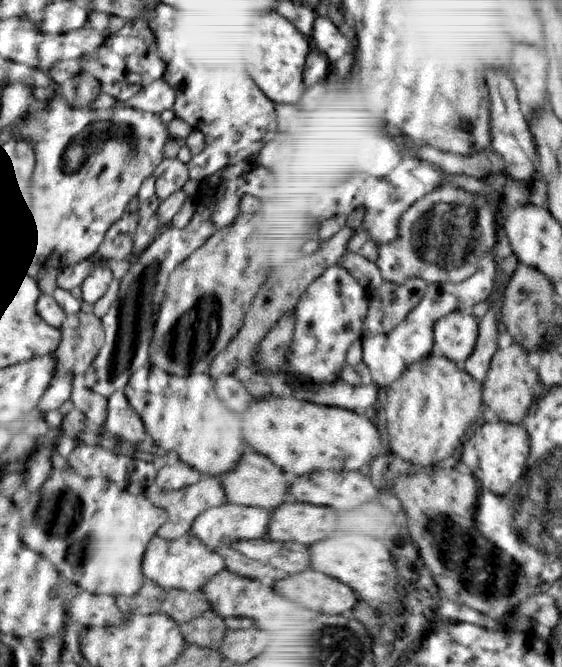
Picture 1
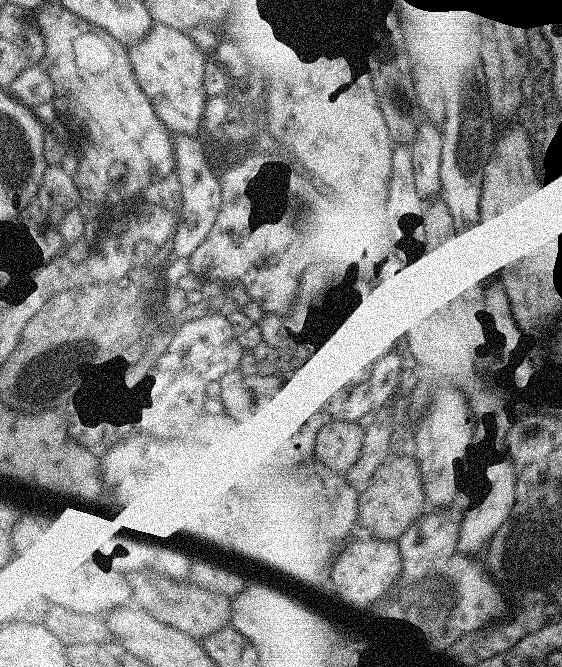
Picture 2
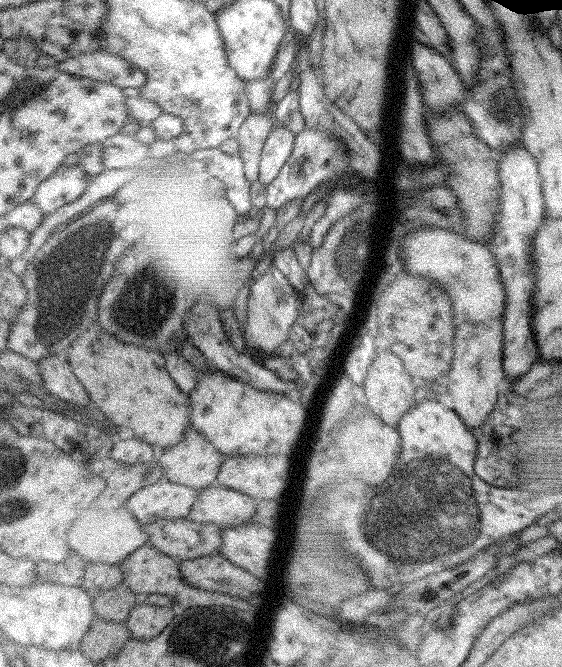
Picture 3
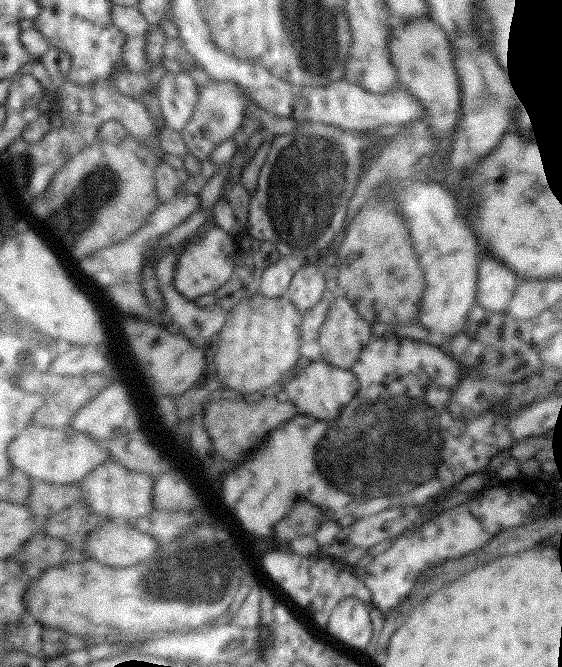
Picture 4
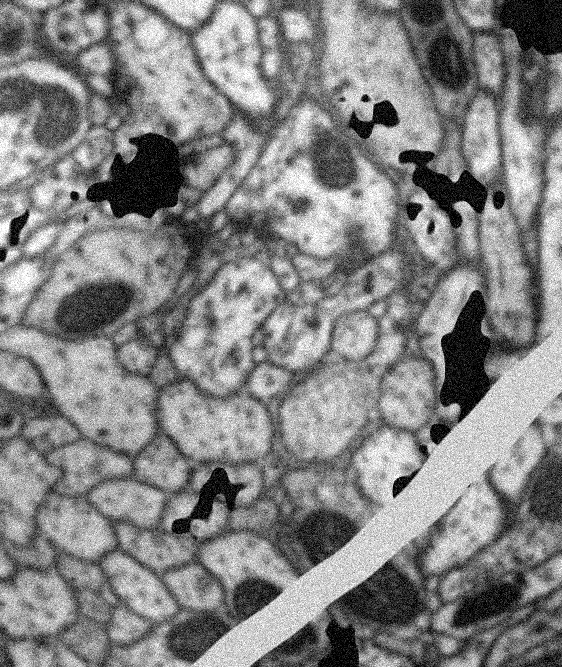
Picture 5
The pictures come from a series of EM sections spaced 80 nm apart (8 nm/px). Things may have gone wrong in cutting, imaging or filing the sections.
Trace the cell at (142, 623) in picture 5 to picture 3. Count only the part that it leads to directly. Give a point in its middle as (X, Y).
(143, 620)

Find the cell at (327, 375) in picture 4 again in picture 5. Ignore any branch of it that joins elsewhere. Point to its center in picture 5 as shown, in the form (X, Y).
(387, 467)

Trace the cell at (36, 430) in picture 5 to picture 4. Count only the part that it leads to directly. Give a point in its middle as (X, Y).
(79, 361)

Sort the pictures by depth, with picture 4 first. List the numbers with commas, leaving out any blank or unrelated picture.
4, 3, 1, 2, 5

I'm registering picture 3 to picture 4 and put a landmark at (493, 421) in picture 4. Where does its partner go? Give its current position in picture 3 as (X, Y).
(526, 487)

